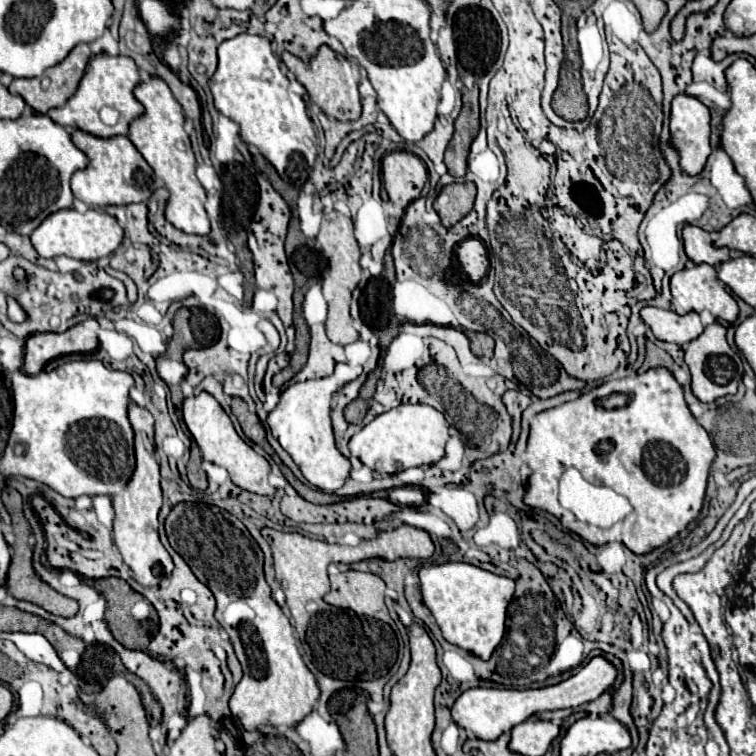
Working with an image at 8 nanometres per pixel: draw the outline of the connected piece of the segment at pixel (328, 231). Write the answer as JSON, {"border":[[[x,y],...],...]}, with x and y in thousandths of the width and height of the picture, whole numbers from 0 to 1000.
{"border":[[[444,279],[429,295],[425,296],[423,306],[419,311],[419,319],[425,324],[427,340],[433,343],[433,358],[427,361],[427,390],[430,398],[435,403],[435,414],[433,414],[433,446],[440,454],[448,456],[459,456],[472,451],[472,438],[470,433],[464,433],[463,401],[464,388],[472,380],[472,374],[478,372],[476,340],[478,332],[470,313],[467,313],[467,292],[464,287],[454,284]]]}

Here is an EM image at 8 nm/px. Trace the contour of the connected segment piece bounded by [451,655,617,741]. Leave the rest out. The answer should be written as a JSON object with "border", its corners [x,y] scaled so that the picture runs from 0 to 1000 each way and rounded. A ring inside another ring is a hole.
{"border":[[[790,866],[774,882],[769,882],[761,893],[734,906],[724,906],[713,911],[655,911],[655,909],[620,911],[599,930],[597,943],[599,943],[599,954],[615,967],[626,970],[634,978],[655,980],[660,972],[673,970],[681,959],[697,954],[708,943],[734,940],[734,938],[758,938],[771,930],[787,927],[795,917],[800,917],[813,903],[813,898],[816,898],[813,880],[803,869]]]}

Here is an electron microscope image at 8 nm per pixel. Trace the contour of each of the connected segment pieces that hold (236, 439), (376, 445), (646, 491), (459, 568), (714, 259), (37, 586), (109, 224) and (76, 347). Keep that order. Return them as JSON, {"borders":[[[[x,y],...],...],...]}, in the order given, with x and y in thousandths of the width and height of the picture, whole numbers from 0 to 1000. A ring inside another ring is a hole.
{"borders":[[[[266,517],[255,525],[247,525],[242,530],[242,557],[250,567],[250,573],[255,575],[255,581],[261,583],[266,602],[271,610],[279,610],[290,618],[298,618],[303,623],[303,631],[311,642],[316,642],[319,647],[327,647],[332,652],[340,655],[364,655],[364,644],[356,642],[353,628],[356,628],[356,612],[351,604],[345,604],[343,599],[337,599],[308,567],[308,560],[303,554],[303,549],[292,541],[292,536],[284,530],[282,522],[276,522],[274,517]]],[[[528,536],[499,549],[475,573],[470,573],[462,583],[462,597],[488,620],[503,627],[521,627],[530,620],[578,612],[589,602],[591,581],[594,565],[586,546],[567,536]]],[[[858,488],[843,499],[811,501],[795,512],[782,515],[761,530],[724,541],[702,554],[702,575],[697,586],[697,612],[702,618],[702,631],[697,636],[697,649],[692,663],[705,673],[718,673],[734,681],[750,702],[763,705],[782,721],[800,721],[808,716],[821,716],[840,734],[856,734],[864,726],[880,721],[896,710],[914,689],[922,687],[940,612],[946,607],[946,591],[938,573],[919,557],[906,528],[903,515],[882,488]],[[750,618],[761,618],[784,642],[800,642],[827,655],[837,668],[837,679],[806,700],[784,697],[761,687],[761,681],[745,673],[737,663],[739,631]]],[[[620,745],[562,747],[554,755],[560,798],[567,803],[589,848],[644,874],[669,833],[671,800],[679,790],[679,766],[660,763]]],[[[909,298],[903,303],[903,321],[906,335],[917,348],[935,348],[935,351],[954,351],[964,343],[964,329],[954,327],[948,329],[943,324],[943,316],[935,306],[919,298]]],[[[7,644],[4,647],[4,668],[9,671],[12,681],[17,684],[17,702],[20,702],[20,724],[17,724],[17,739],[12,747],[12,766],[9,766],[9,779],[17,790],[22,792],[33,792],[41,795],[46,800],[60,803],[62,808],[67,808],[70,813],[81,813],[81,816],[97,816],[104,806],[104,800],[99,798],[99,792],[89,792],[86,787],[78,787],[78,782],[73,782],[70,776],[62,776],[62,771],[57,771],[57,766],[52,766],[49,755],[44,753],[44,726],[38,724],[38,708],[41,708],[41,694],[30,681],[30,665],[28,665],[28,655],[25,649],[20,649],[17,644]]],[[[102,276],[73,279],[62,290],[57,290],[57,295],[41,308],[41,321],[54,340],[89,337],[112,345],[126,345],[131,340],[149,337],[160,324],[160,319],[163,319],[163,303],[152,292],[152,287],[131,282],[126,276],[118,276],[112,282],[104,282]]],[[[118,419],[112,427],[102,427],[86,440],[46,440],[33,451],[30,491],[49,496],[57,483],[73,472],[89,467],[120,467],[128,462],[131,427]]]]}

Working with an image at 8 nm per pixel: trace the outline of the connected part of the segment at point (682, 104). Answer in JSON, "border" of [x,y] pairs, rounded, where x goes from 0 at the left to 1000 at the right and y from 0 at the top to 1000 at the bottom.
{"border":[[[896,126],[888,134],[888,187],[901,202],[901,224],[911,231],[927,229],[938,194],[938,144],[917,126]]]}

